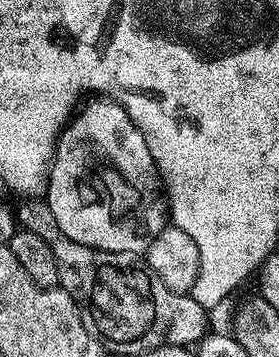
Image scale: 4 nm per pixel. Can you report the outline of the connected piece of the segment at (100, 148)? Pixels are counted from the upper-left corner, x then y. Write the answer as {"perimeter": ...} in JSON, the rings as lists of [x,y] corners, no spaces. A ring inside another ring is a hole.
{"perimeter":[[[110,97],[92,99],[59,133],[45,202],[65,237],[93,249],[139,255],[169,223],[161,176],[145,137],[122,105]]]}

